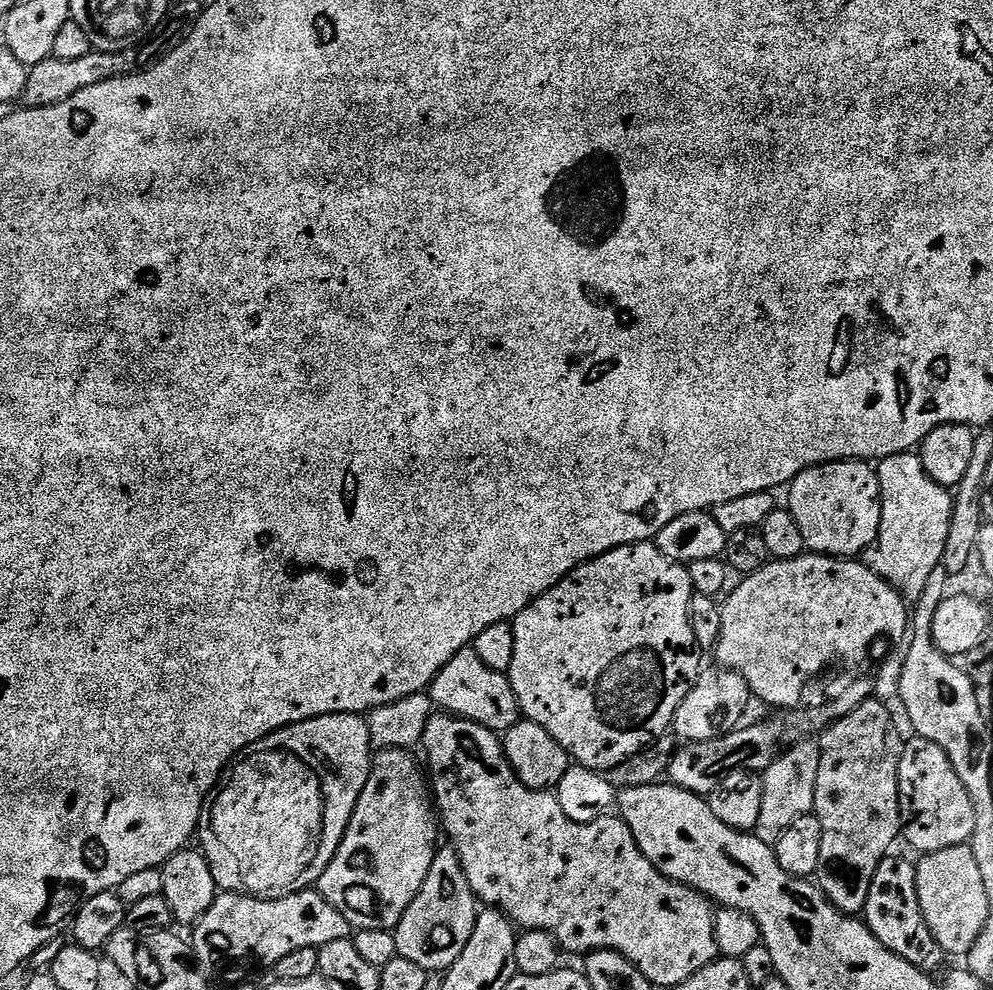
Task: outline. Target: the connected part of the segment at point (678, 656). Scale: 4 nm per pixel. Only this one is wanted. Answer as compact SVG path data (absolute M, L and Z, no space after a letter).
M652 542L612 548L606 554L595 556L593 560L578 565L574 571L566 574L566 578L562 578L562 582L558 582L558 586L546 590L546 594L530 602L530 606L526 606L526 610L522 610L522 614L518 614L511 621L514 630L514 662L506 675L512 682L521 713L545 728L550 738L554 738L558 746L568 751L569 757L581 768L607 770L618 766L618 762L626 762L626 758L653 744L659 736L665 735L671 729L678 706L682 706L682 698L690 694L702 671L702 653L694 642L694 630L690 626L688 613L693 595L687 567L659 552Z

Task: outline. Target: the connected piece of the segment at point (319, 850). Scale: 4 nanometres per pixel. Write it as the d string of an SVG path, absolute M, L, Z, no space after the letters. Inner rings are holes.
M339 712L338 714L326 714L318 718L310 718L306 722L298 722L262 738L258 742L249 744L231 765L220 774L219 790L214 790L208 796L204 809L200 815L200 827L198 829L198 844L205 858L208 860L210 870L214 874L214 882L217 889L225 892L243 892L246 896L258 896L266 900L277 900L280 896L289 896L295 892L311 889L320 879L320 875L330 866L338 846L342 842L344 832L348 828L350 818L358 806L358 798L362 798L362 790L370 778L374 749L367 719L355 712ZM288 764L305 764L305 768L288 768Z

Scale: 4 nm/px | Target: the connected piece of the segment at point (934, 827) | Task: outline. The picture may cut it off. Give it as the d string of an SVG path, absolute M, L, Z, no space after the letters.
M922 736L911 739L901 747L898 762L902 840L919 854L968 844L974 834L974 807L950 758L943 748Z

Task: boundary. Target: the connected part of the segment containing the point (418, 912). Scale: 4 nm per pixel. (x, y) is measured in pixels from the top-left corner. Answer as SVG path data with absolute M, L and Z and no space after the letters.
M444 846L437 851L434 862L430 866L430 874L426 874L426 882L422 882L422 890L410 902L406 914L396 927L396 955L410 958L410 962L418 962L430 974L443 974L454 962L458 962L458 954L466 950L470 942L470 934L474 934L474 922L478 911L478 901L470 890L470 882L466 882L466 870L462 870L462 862L458 854L450 846Z

